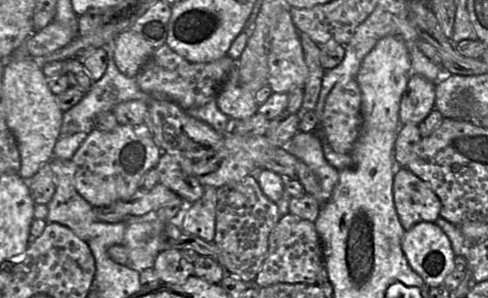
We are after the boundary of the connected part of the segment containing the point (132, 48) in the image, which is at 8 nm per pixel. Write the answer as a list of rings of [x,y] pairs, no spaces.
[[[124,30],[115,37],[114,59],[118,70],[135,78],[154,48],[140,35]]]

